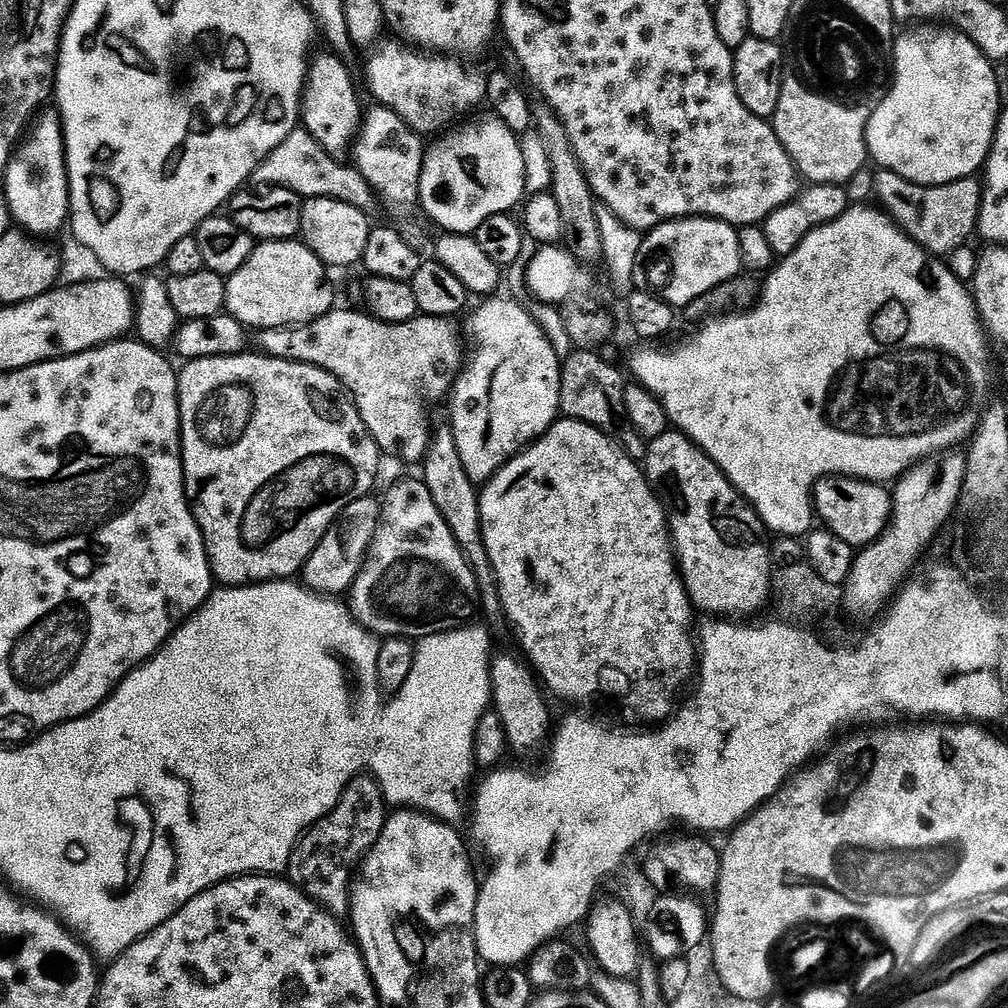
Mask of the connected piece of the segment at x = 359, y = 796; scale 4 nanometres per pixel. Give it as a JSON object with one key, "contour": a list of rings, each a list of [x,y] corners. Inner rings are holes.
{"contour":[[[368,774],[356,777],[348,784],[332,812],[300,837],[288,860],[288,883],[314,901],[329,916],[347,917],[352,906],[352,871],[355,868],[357,871],[363,865],[364,857],[378,842],[382,830],[389,823],[388,811],[390,805],[375,779]]]}

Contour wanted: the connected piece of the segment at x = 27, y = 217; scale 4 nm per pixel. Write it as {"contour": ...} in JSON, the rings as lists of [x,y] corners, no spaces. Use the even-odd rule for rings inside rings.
{"contour":[[[41,111],[35,124],[27,133],[23,143],[13,152],[8,170],[3,173],[2,196],[8,202],[11,219],[15,223],[17,220],[21,224],[19,227],[25,233],[33,232],[36,236],[52,236],[63,224],[65,227],[70,220],[68,165],[64,158],[64,129],[55,111]]]}

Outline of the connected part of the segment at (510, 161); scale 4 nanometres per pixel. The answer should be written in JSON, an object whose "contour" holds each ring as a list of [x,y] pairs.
{"contour":[[[489,118],[484,120],[481,124],[472,124],[469,128],[457,127],[455,130],[449,131],[447,134],[441,135],[435,141],[436,145],[429,147],[424,153],[424,165],[422,166],[422,174],[420,175],[420,203],[419,207],[424,208],[424,212],[437,224],[438,227],[444,228],[445,233],[448,234],[472,234],[475,233],[478,226],[482,226],[482,222],[486,222],[486,218],[491,216],[503,216],[511,213],[512,207],[519,205],[525,199],[526,193],[524,187],[526,186],[526,165],[522,163],[522,150],[520,149],[520,136],[515,132],[511,132],[501,120]]]}

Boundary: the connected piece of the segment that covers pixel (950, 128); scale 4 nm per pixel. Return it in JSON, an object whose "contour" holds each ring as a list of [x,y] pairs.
{"contour":[[[916,26],[913,32],[905,36],[897,35],[894,40],[894,72],[896,68],[896,81],[888,92],[888,97],[875,109],[871,109],[868,117],[868,155],[873,161],[880,163],[879,167],[886,172],[898,174],[911,184],[931,186],[934,184],[949,184],[955,180],[966,180],[975,177],[985,167],[988,151],[992,149],[992,140],[996,137],[996,122],[1000,118],[1002,105],[1000,105],[1000,84],[996,81],[996,72],[993,61],[984,55],[983,50],[963,32],[945,30],[940,26]]]}

